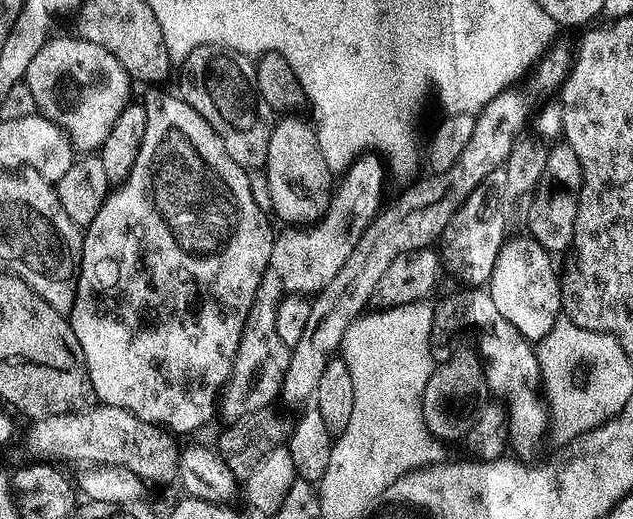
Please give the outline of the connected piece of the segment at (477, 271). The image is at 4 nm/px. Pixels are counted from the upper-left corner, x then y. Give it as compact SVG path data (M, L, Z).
M504 170L490 173L475 189L475 193L471 193L471 197L467 197L467 201L463 201L463 205L455 213L455 217L451 217L447 229L443 229L439 240L439 258L444 270L450 271L461 282L458 284L464 285L466 288L484 288L495 269L499 249L505 244L507 238L507 232L505 232L505 195L508 191L509 187L505 180Z

